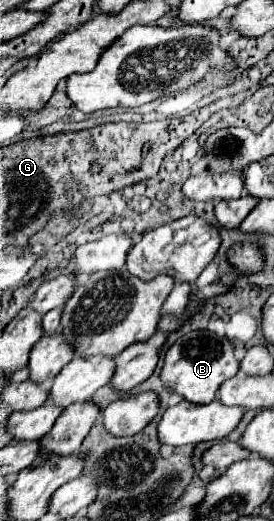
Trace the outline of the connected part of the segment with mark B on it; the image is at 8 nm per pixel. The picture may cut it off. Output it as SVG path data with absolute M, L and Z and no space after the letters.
M194 330L178 338L166 352L162 366L162 380L174 382L172 390L176 394L182 394L188 402L208 404L216 398L222 382L236 376L238 370L240 370L240 362L236 360L234 346L226 336L218 336L208 330Z

